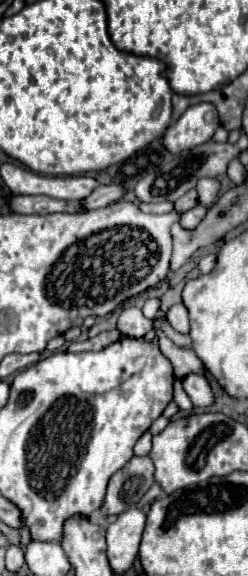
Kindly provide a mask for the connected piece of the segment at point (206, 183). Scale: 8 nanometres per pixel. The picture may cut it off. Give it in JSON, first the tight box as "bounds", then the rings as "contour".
{"bounds":[196,178,220,208],"contour":[[[202,178],[202,180],[198,182],[196,190],[198,190],[198,194],[200,194],[200,204],[202,204],[204,208],[210,208],[210,206],[212,206],[212,202],[216,200],[218,188],[220,188],[220,184],[218,184],[214,178]]]}

